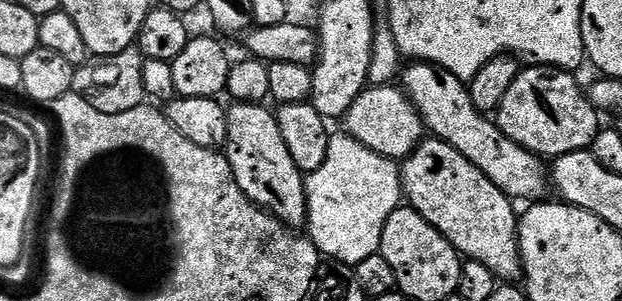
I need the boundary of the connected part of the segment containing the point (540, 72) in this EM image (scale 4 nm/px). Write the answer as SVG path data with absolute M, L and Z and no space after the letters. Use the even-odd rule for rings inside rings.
M552 66L525 67L518 71L515 82L511 82L511 90L507 90L507 98L503 98L503 102L497 107L495 122L501 127L501 133L511 138L511 142L542 158L556 158L592 149L593 140L601 131L603 121L593 103L589 101L583 84L581 88L580 82L573 77L576 75L572 71Z

